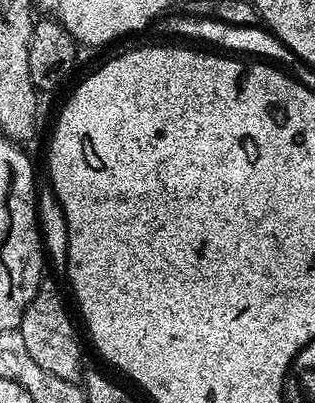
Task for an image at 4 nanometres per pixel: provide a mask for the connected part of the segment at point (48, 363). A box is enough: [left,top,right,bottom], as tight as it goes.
[17,280,83,382]

